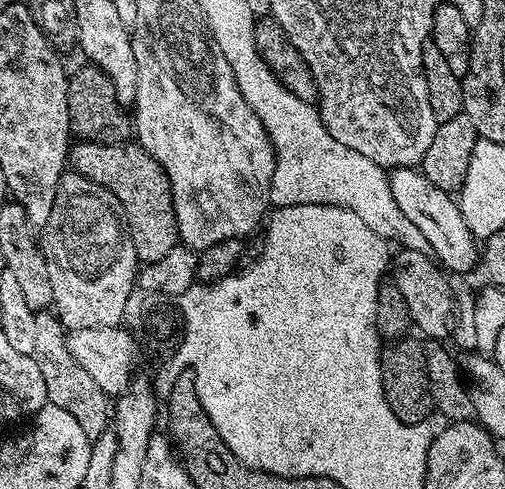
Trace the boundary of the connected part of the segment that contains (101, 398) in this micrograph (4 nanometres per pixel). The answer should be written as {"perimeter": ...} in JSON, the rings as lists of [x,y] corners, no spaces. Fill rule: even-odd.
{"perimeter":[[[44,309],[35,313],[37,317],[37,329],[35,331],[35,360],[41,365],[41,377],[45,377],[45,389],[50,403],[73,413],[77,425],[94,441],[101,437],[103,431],[109,427],[109,396],[73,361],[73,353],[67,348],[67,335],[59,316],[50,310]],[[108,403],[108,407],[107,407]]]}

